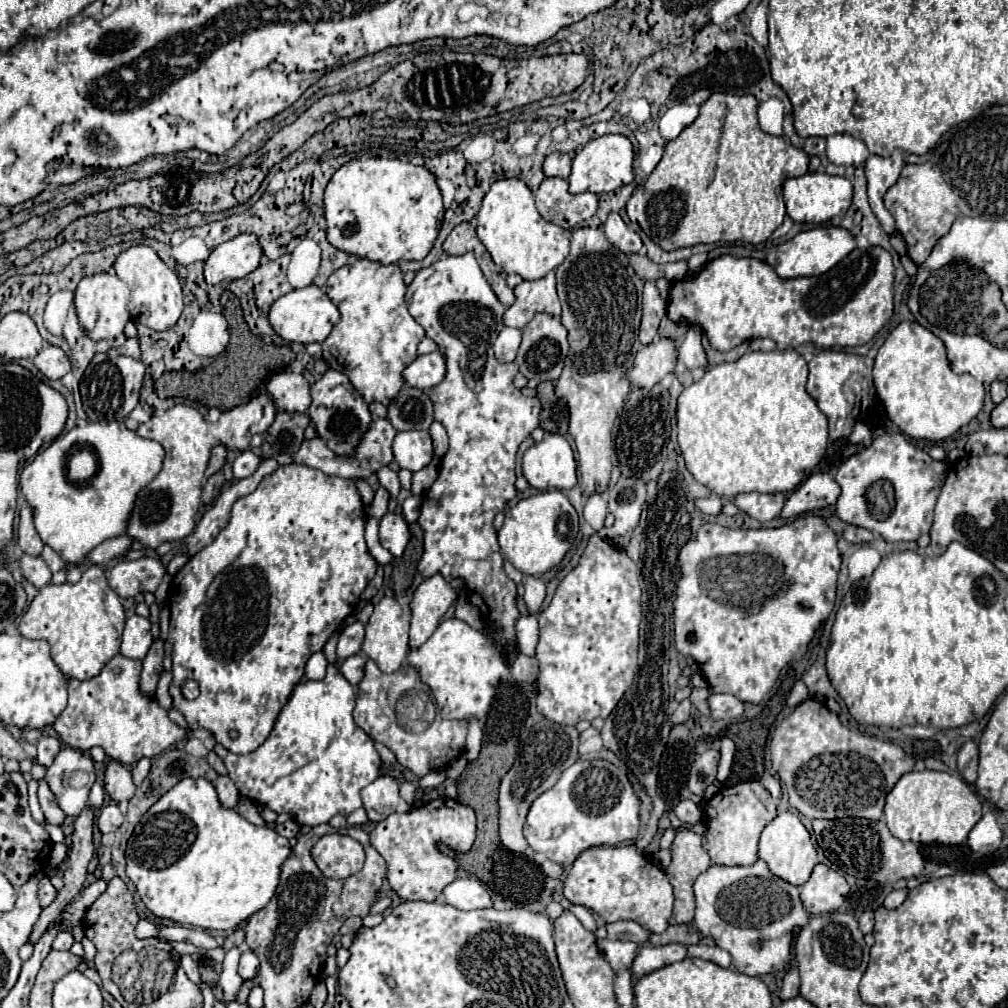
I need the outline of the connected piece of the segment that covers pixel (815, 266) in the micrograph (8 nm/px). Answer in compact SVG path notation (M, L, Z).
M819 226L819 228L799 232L793 240L789 240L785 244L771 246L767 252L767 262L769 262L769 266L773 262L773 270L783 280L819 276L819 274L825 274L827 270L831 270L835 264L839 264L849 252L855 250L855 246L857 246L855 238L845 228Z

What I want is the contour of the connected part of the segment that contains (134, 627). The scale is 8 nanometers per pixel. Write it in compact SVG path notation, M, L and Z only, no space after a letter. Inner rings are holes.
M131 616L125 622L125 630L123 630L123 642L121 642L121 654L125 658L137 658L141 660L149 646L153 642L151 636L151 622L147 618L141 616Z

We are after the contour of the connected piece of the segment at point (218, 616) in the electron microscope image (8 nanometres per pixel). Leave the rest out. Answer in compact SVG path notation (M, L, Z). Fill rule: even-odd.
M303 464L279 466L261 480L253 494L233 504L227 526L209 546L189 558L173 576L169 590L169 638L173 644L171 696L173 706L185 716L191 728L209 730L233 754L251 754L251 750L257 750L267 740L279 710L287 704L293 688L305 674L305 662L311 654L323 650L327 638L353 612L361 592L375 576L377 564L363 540L365 522L365 508L353 480L327 476ZM187 680L199 682L199 698L187 700L183 696L183 684ZM229 730L237 730L239 736L231 740L227 736Z

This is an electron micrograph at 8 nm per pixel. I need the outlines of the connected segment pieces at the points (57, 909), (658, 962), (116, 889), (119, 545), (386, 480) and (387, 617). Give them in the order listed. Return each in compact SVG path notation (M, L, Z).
M87 806L75 822L75 832L73 832L73 844L71 844L71 852L69 852L69 860L67 860L67 868L63 874L65 886L63 890L59 890L57 898L41 912L29 942L35 944L43 932L47 930L47 926L57 920L57 916L63 912L63 908L83 890L85 880L87 880L87 870L89 870L89 862L93 860L95 854L95 846L93 846L93 822L95 822L95 810L91 806Z
M667 944L667 946L643 946L633 962L633 976L643 976L653 970L659 970L667 964L681 962L687 958L687 946Z
M113 876L107 884L107 890L91 904L91 910L87 910L85 920L85 936L95 944L97 948L97 956L95 956L95 968L103 980L103 988L119 1002L123 1004L123 996L119 994L119 988L111 982L111 966L113 960L127 948L143 948L149 944L149 940L137 940L135 936L135 926L137 926L137 906L135 900L131 896L131 892L127 890L125 882L119 876Z
M117 536L117 538L109 538L105 542L101 542L99 546L95 546L87 556L85 562L87 564L107 564L115 558L121 558L127 550L127 546L131 544L129 536Z
M385 466L385 468L381 468L381 470L377 472L377 478L379 478L381 486L389 492L390 498L396 498L401 490L397 473L393 470L389 470L389 468Z
M383 598L365 626L363 652L375 660L379 670L391 674L401 668L409 654L409 622L403 618L395 598Z

